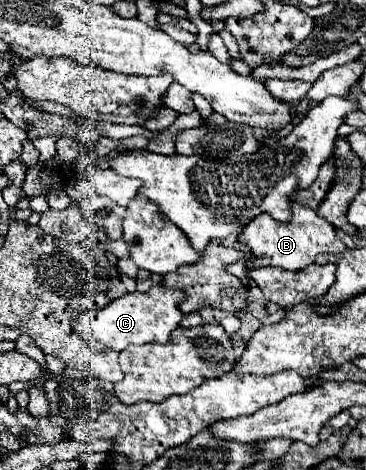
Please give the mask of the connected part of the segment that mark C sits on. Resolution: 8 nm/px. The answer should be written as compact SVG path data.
M162 284L152 286L148 292L132 292L126 294L114 302L110 302L102 310L90 310L80 314L74 320L74 330L82 334L88 342L102 342L110 346L112 350L120 352L130 344L166 344L170 338L170 332L180 324L182 312L178 310L178 304L186 298L182 290L170 290Z

